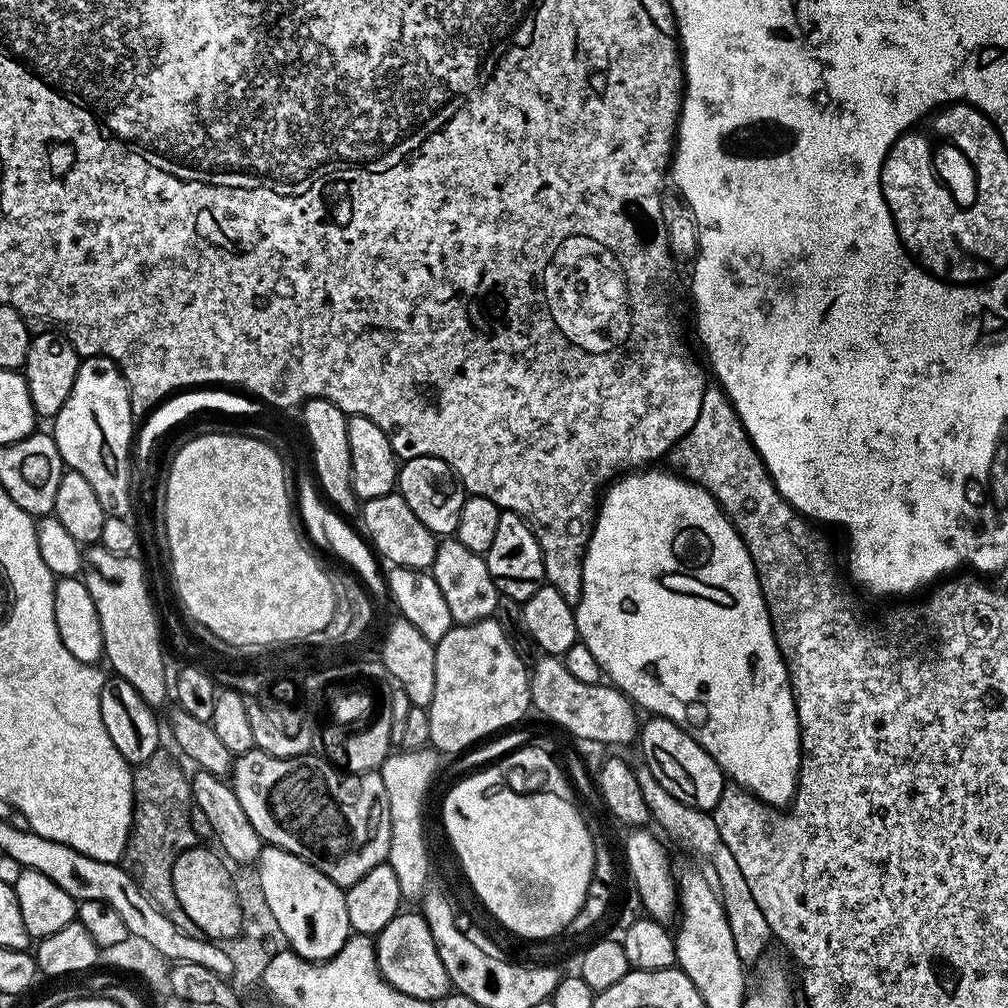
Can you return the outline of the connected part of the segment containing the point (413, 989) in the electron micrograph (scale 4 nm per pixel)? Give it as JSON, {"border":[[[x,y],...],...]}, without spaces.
{"border":[[[402,910],[390,922],[386,922],[382,931],[376,933],[374,943],[380,972],[401,997],[439,1002],[449,995],[452,983],[446,974],[446,966],[442,966],[442,958],[438,958],[438,946],[434,946],[434,934],[430,934],[423,911]]]}

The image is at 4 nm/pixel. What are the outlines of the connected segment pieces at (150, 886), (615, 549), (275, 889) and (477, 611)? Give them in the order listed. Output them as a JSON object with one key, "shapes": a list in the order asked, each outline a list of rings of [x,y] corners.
{"shapes":[[[[157,750],[146,758],[146,762],[135,765],[132,769],[132,789],[134,790],[134,802],[132,803],[132,833],[128,835],[128,845],[124,851],[122,860],[132,877],[138,882],[138,886],[182,934],[199,936],[198,926],[190,922],[190,917],[186,915],[186,910],[178,902],[178,898],[168,889],[172,887],[172,871],[174,862],[186,851],[187,848],[197,847],[196,832],[192,829],[192,812],[194,816],[194,801],[192,799],[192,782],[189,773],[184,773],[184,768],[180,765],[181,761],[175,756]]],[[[652,466],[647,470],[629,471],[607,485],[596,508],[592,536],[588,539],[588,549],[584,552],[584,585],[580,603],[574,608],[578,640],[579,643],[590,646],[590,654],[598,658],[601,673],[633,704],[641,709],[649,708],[649,713],[673,720],[711,754],[717,766],[724,769],[724,775],[729,781],[745,788],[765,804],[783,809],[796,799],[796,784],[800,780],[800,723],[796,713],[796,695],[792,693],[792,677],[788,674],[784,655],[780,653],[774,636],[774,626],[766,598],[762,594],[760,575],[750,558],[746,542],[738,534],[732,519],[720,509],[720,503],[705,488],[672,472],[659,472],[656,466]]],[[[271,846],[261,847],[254,871],[260,877],[262,894],[266,894],[266,902],[278,926],[282,926],[282,934],[291,951],[307,960],[319,962],[334,958],[334,954],[342,950],[350,935],[345,889],[300,856]]],[[[455,538],[441,539],[436,545],[430,571],[434,582],[438,582],[438,590],[442,590],[442,598],[446,598],[446,606],[450,606],[450,614],[456,624],[473,624],[497,615],[500,591],[494,586],[494,578],[490,578],[490,570],[481,553],[466,550],[466,546]]]]}

